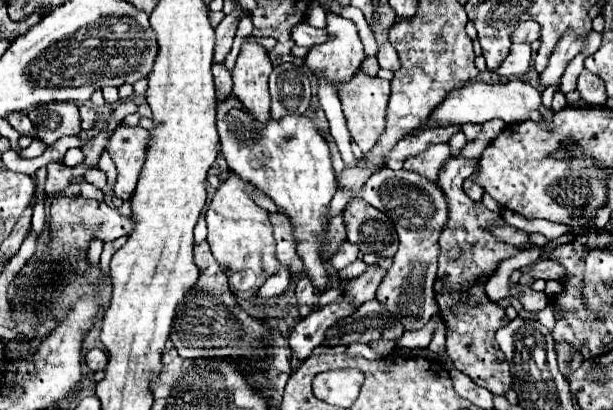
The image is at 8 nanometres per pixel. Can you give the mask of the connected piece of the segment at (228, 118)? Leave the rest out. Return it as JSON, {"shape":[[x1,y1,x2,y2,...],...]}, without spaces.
{"shape":[[233,94,217,102,215,116,221,138,221,154,227,160,229,170,259,186,271,200,275,200,279,210,293,220,297,254,305,264,305,272,315,288,325,288,327,266,321,258,321,242,325,240,327,222,323,216,337,192,327,140,319,134,313,120,303,114,259,122]]}

